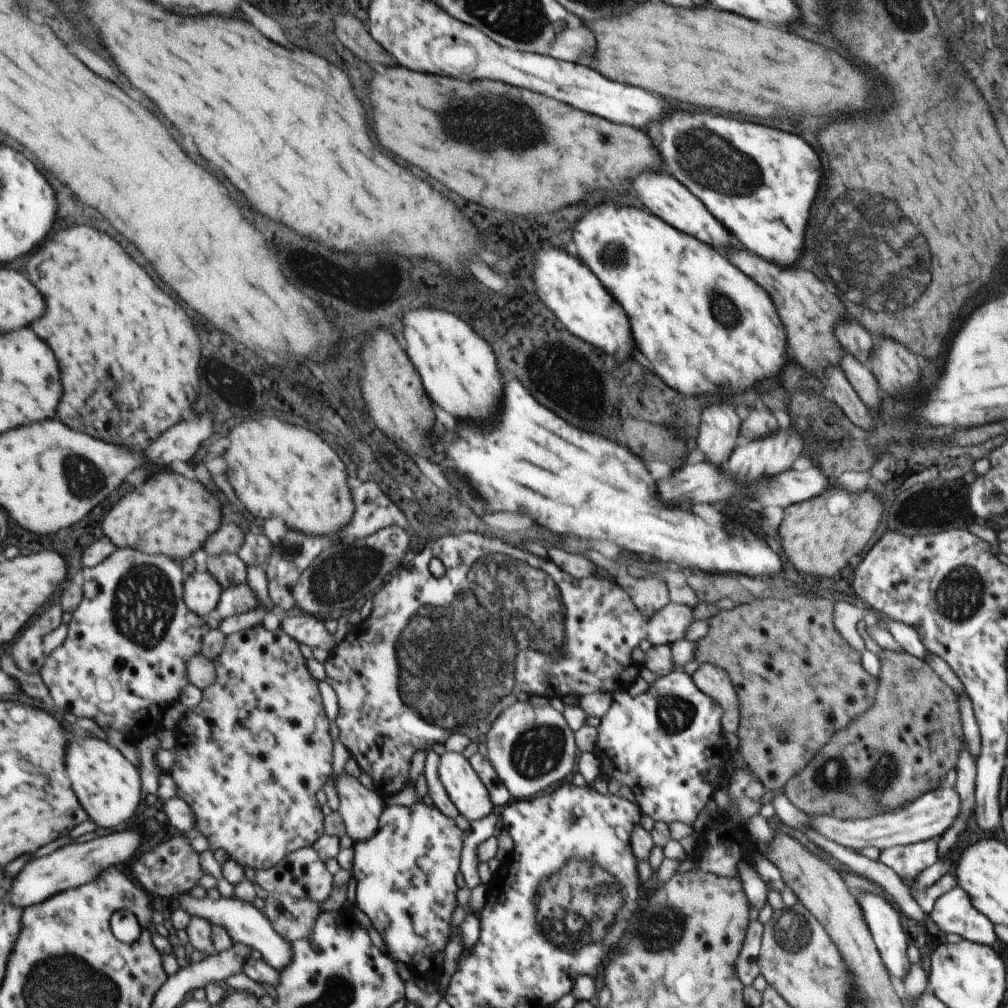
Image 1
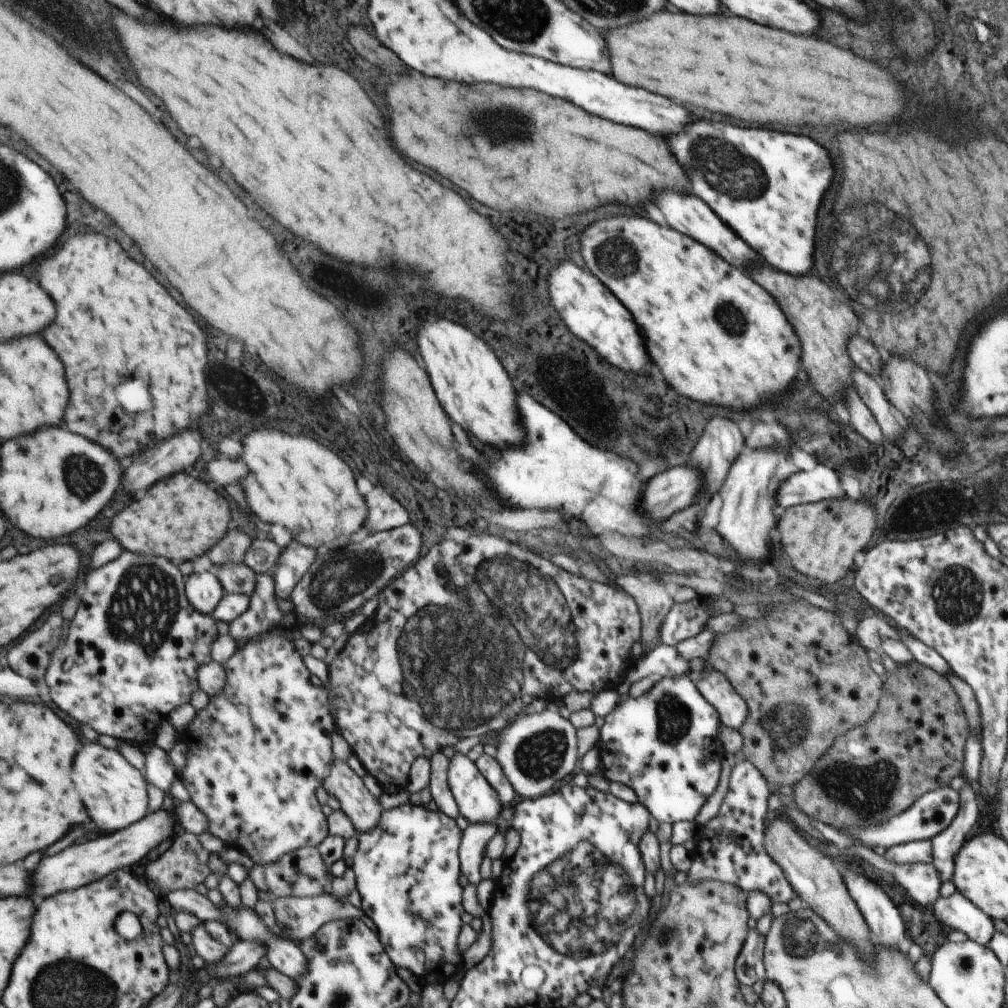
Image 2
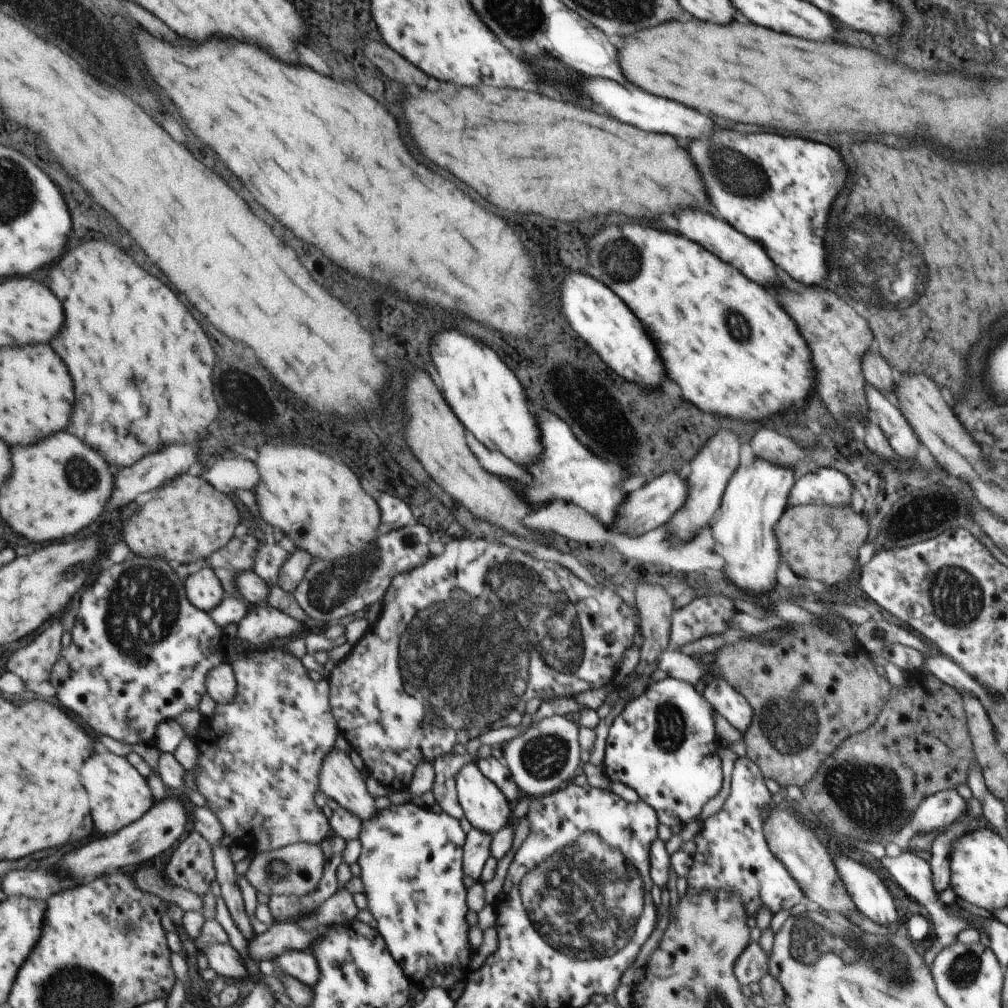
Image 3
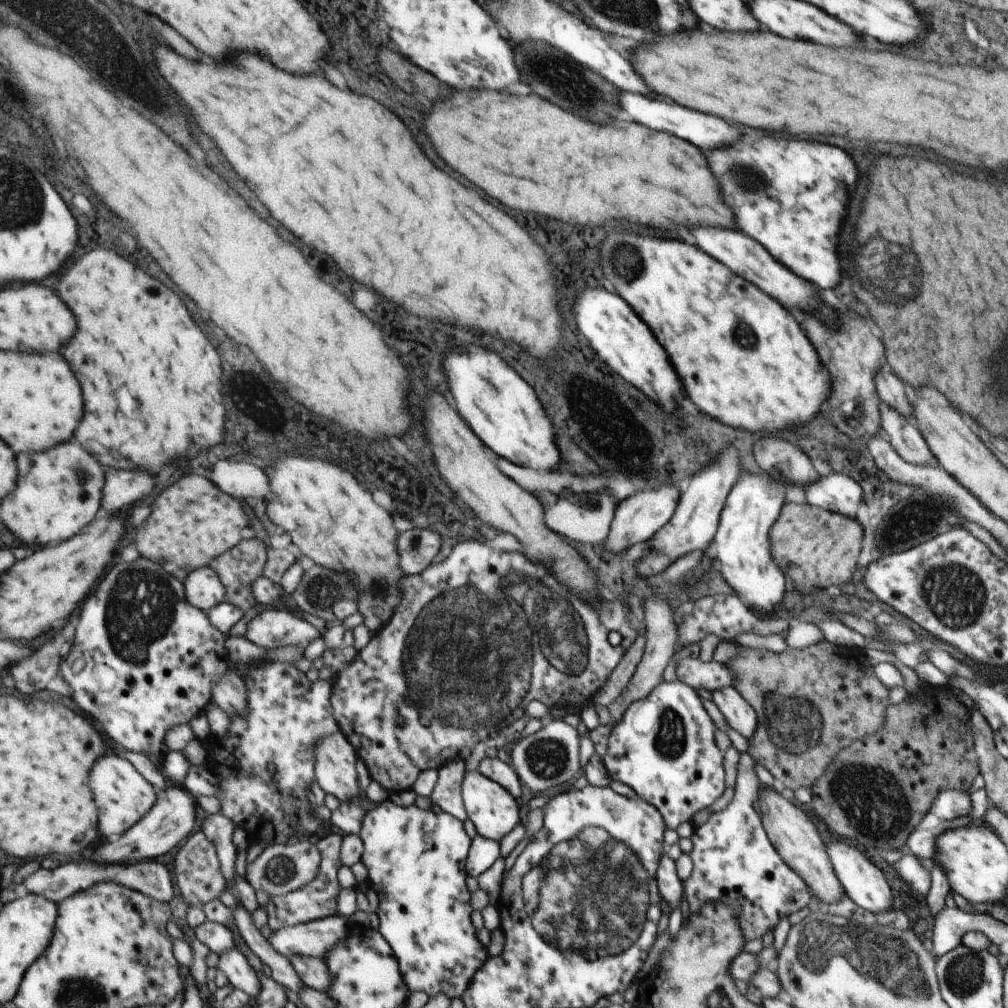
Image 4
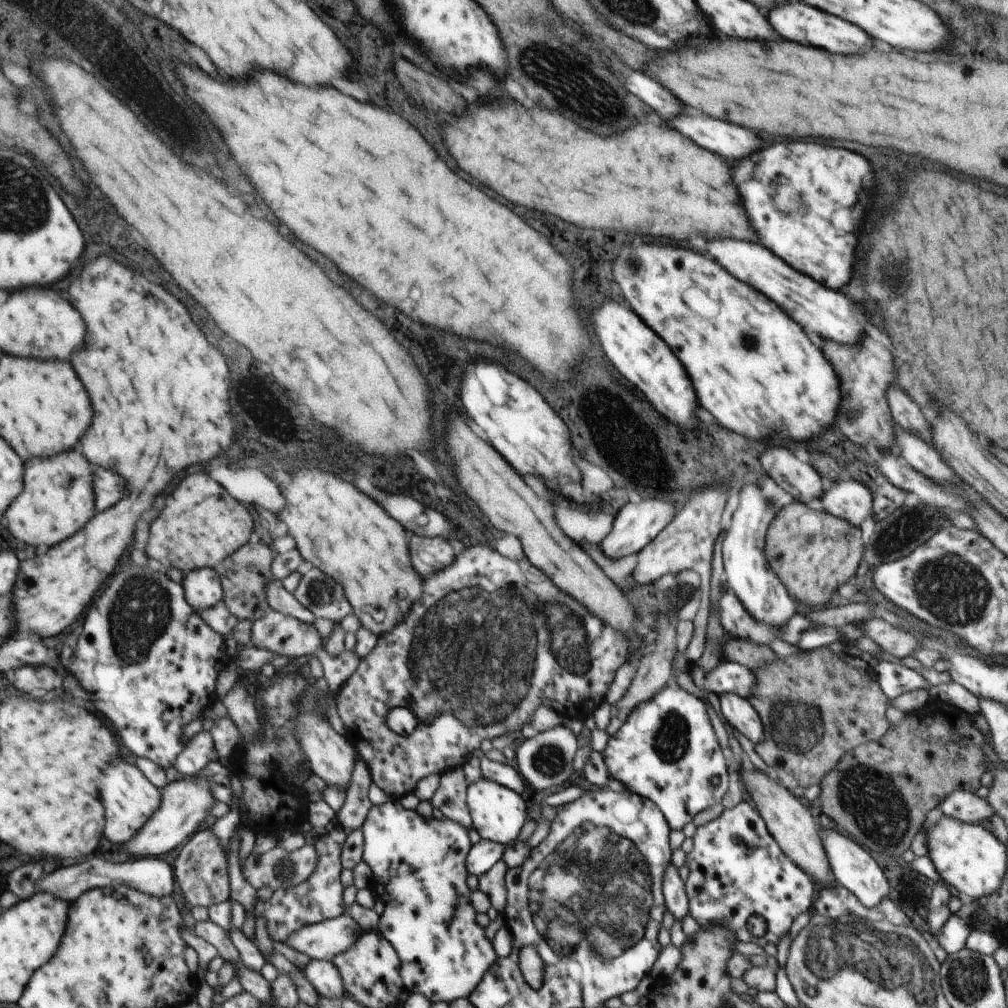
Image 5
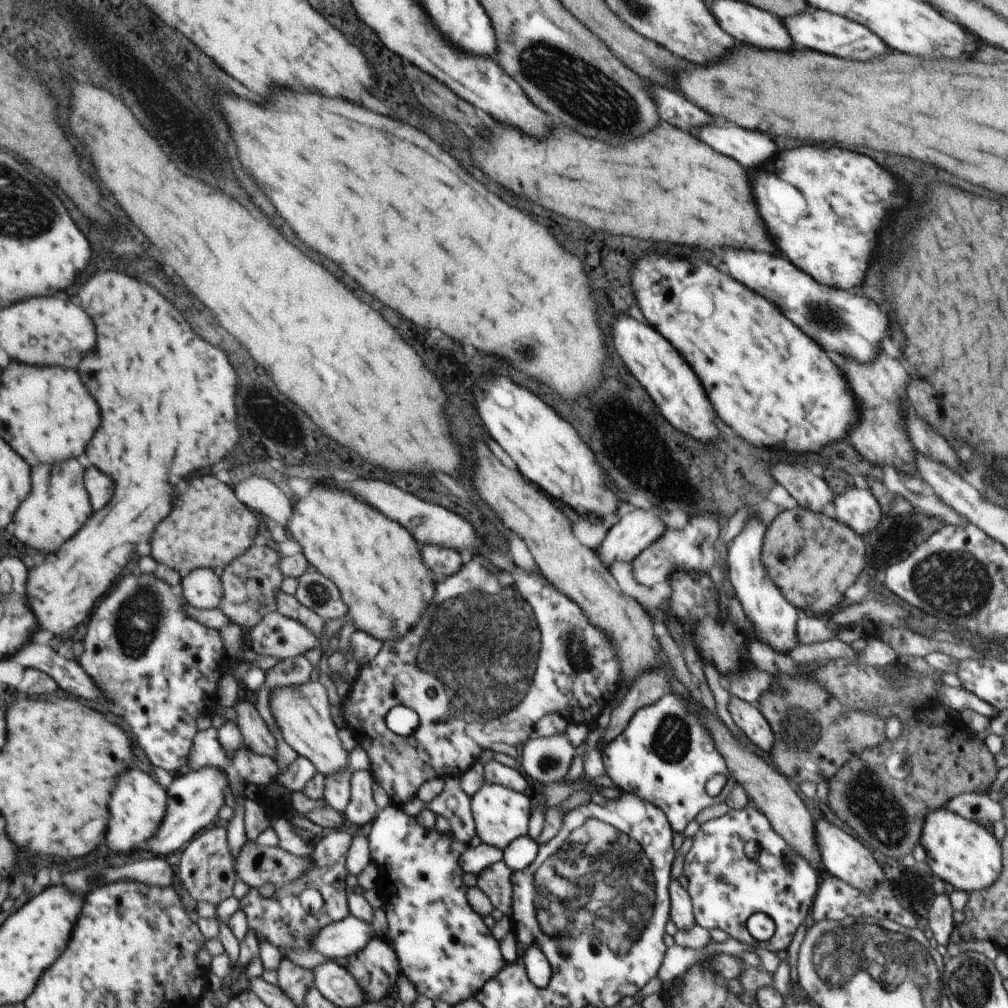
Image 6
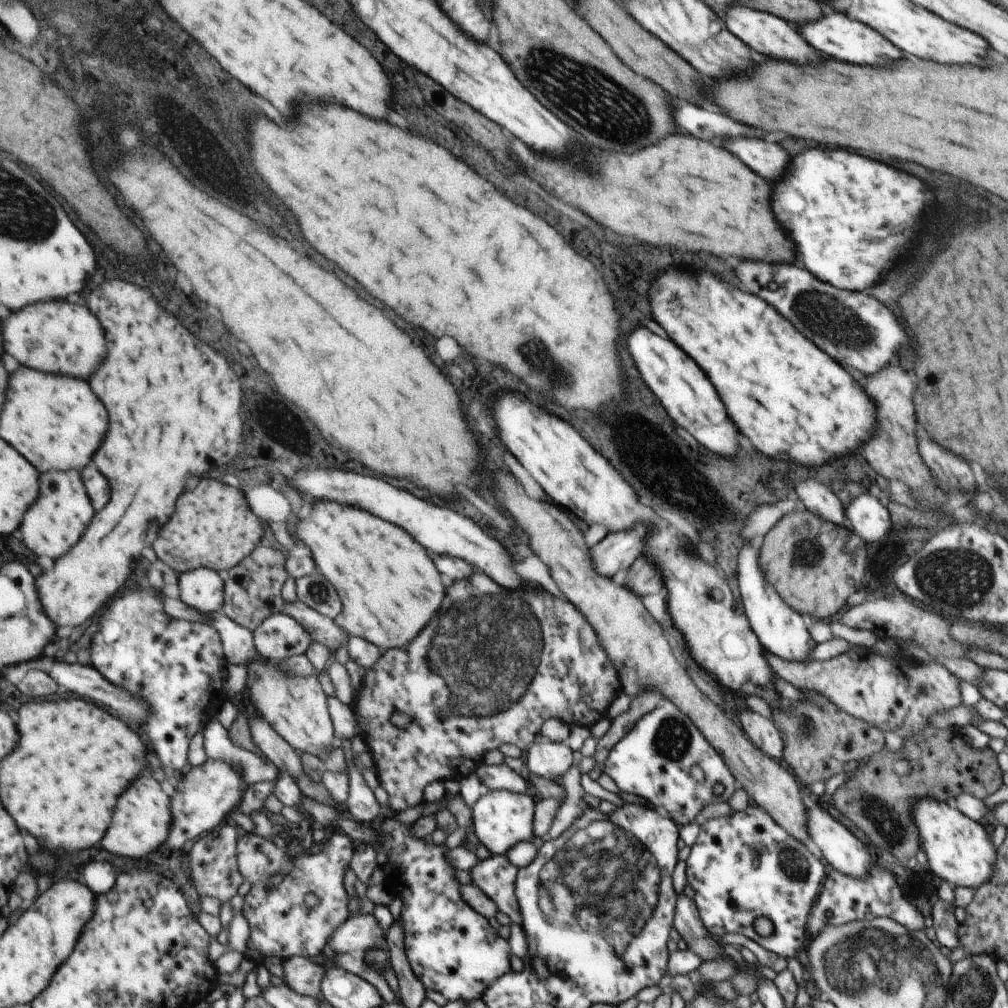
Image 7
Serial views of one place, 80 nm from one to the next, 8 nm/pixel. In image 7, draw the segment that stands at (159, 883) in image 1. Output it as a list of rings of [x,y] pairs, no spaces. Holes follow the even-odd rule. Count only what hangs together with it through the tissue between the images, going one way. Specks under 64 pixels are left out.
[[[223,824],[213,833],[207,833],[193,842],[190,857],[192,866],[192,879],[202,898],[205,895],[219,897],[223,902],[237,896],[245,877],[241,872],[238,859],[239,832],[237,827]]]

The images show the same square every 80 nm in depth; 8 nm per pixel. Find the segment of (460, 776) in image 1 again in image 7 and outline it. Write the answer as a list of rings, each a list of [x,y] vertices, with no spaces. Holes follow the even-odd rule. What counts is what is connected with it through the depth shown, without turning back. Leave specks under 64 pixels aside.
[[[487,791],[477,799],[471,810],[472,826],[481,844],[491,855],[505,855],[518,842],[531,841],[533,800],[524,793],[513,794],[511,791]]]

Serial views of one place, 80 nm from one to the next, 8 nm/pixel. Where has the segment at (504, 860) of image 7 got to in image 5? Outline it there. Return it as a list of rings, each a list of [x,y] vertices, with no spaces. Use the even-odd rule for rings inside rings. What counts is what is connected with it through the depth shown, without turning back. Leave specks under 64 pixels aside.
[[[501,858],[477,877],[478,889],[487,895],[490,906],[500,914],[507,907],[507,886],[504,884],[504,876],[508,869]]]

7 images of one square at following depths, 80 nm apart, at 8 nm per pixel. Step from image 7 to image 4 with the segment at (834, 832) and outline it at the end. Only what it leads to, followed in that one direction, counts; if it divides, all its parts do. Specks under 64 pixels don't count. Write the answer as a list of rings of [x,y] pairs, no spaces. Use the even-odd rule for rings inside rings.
[[[835,837],[828,842],[828,855],[832,859],[832,868],[835,870],[837,881],[844,888],[845,895],[849,897],[861,910],[869,914],[885,914],[893,910],[893,897],[889,886],[881,871],[879,871],[859,850],[849,844],[838,841]]]

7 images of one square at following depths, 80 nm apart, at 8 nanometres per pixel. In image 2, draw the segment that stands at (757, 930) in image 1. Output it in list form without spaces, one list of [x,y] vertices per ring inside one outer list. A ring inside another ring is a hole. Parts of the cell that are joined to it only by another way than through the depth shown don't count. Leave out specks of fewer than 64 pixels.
[[[755,929],[747,930],[745,942],[739,956],[735,958],[735,975],[741,984],[755,984],[757,980],[766,979],[764,966],[764,939]]]

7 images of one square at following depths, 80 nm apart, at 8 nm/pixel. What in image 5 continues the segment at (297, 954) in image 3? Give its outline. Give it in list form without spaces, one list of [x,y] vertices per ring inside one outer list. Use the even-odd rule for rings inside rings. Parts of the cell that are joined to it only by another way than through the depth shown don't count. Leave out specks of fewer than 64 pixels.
[[[313,959],[303,969],[305,976],[313,983],[321,997],[339,999],[348,998],[343,975],[340,968],[333,961]]]

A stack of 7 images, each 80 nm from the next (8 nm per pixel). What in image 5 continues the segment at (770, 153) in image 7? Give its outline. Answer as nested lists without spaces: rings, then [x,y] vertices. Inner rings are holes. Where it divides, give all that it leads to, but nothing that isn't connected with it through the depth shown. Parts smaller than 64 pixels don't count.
[[[683,114],[673,120],[673,126],[695,144],[701,144],[701,148],[709,148],[727,160],[741,160],[761,148],[761,140],[751,134],[751,130],[715,120],[711,116]]]

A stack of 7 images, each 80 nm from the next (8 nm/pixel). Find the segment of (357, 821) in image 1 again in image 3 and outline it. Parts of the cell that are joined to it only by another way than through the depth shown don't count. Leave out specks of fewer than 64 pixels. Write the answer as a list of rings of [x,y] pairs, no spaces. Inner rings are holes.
[[[334,749],[320,770],[320,790],[339,806],[348,808],[359,820],[375,816],[375,806],[365,789],[360,772],[353,766],[349,753]]]

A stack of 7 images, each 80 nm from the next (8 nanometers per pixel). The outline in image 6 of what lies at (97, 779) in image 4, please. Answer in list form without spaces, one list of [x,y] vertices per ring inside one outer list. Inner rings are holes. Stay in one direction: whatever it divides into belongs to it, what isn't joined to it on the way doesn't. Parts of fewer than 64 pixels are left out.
[[[131,770],[119,778],[117,788],[113,788],[113,820],[109,822],[107,844],[115,852],[141,850],[159,832],[168,814],[168,791],[147,772]]]

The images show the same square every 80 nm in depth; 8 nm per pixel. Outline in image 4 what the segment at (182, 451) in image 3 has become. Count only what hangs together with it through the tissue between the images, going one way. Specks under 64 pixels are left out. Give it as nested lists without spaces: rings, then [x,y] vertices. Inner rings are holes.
[[[109,468],[105,472],[105,492],[103,492],[103,508],[113,512],[115,508],[121,510],[131,502],[137,502],[145,494],[153,492],[157,478],[145,472],[125,472]]]

